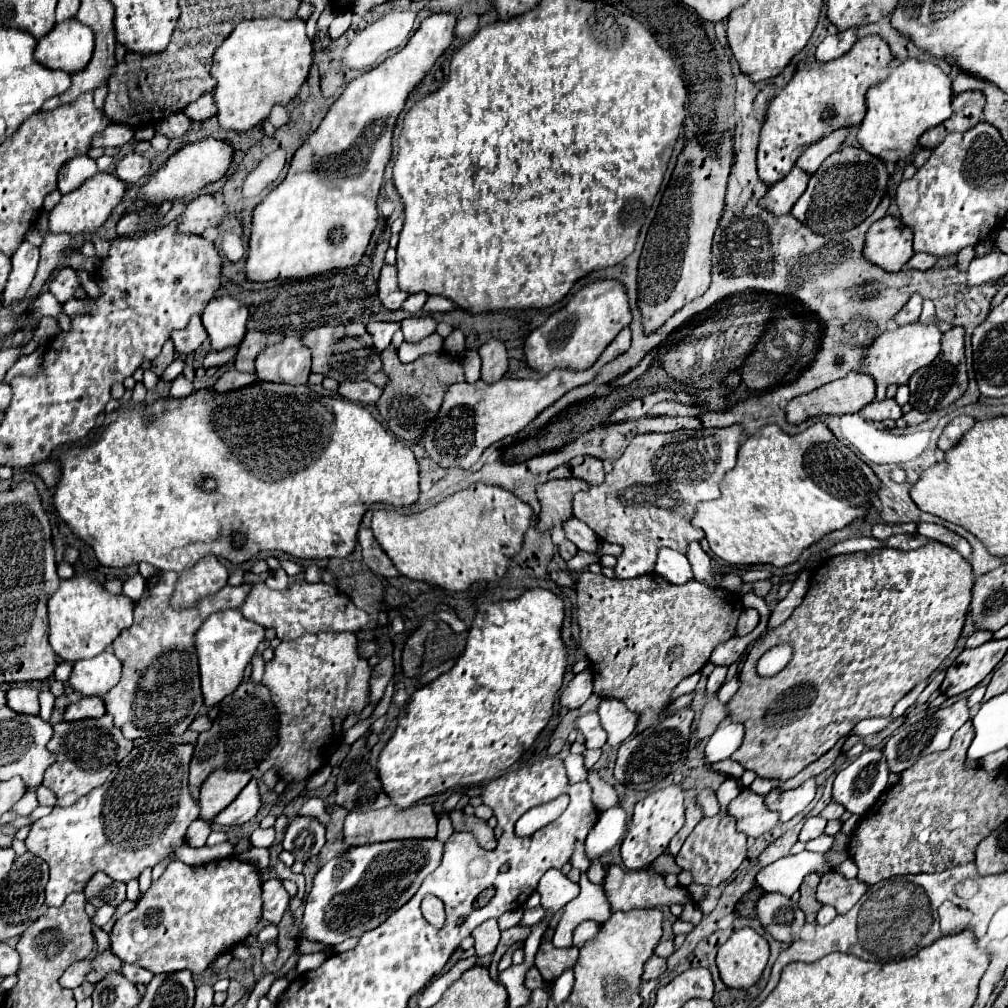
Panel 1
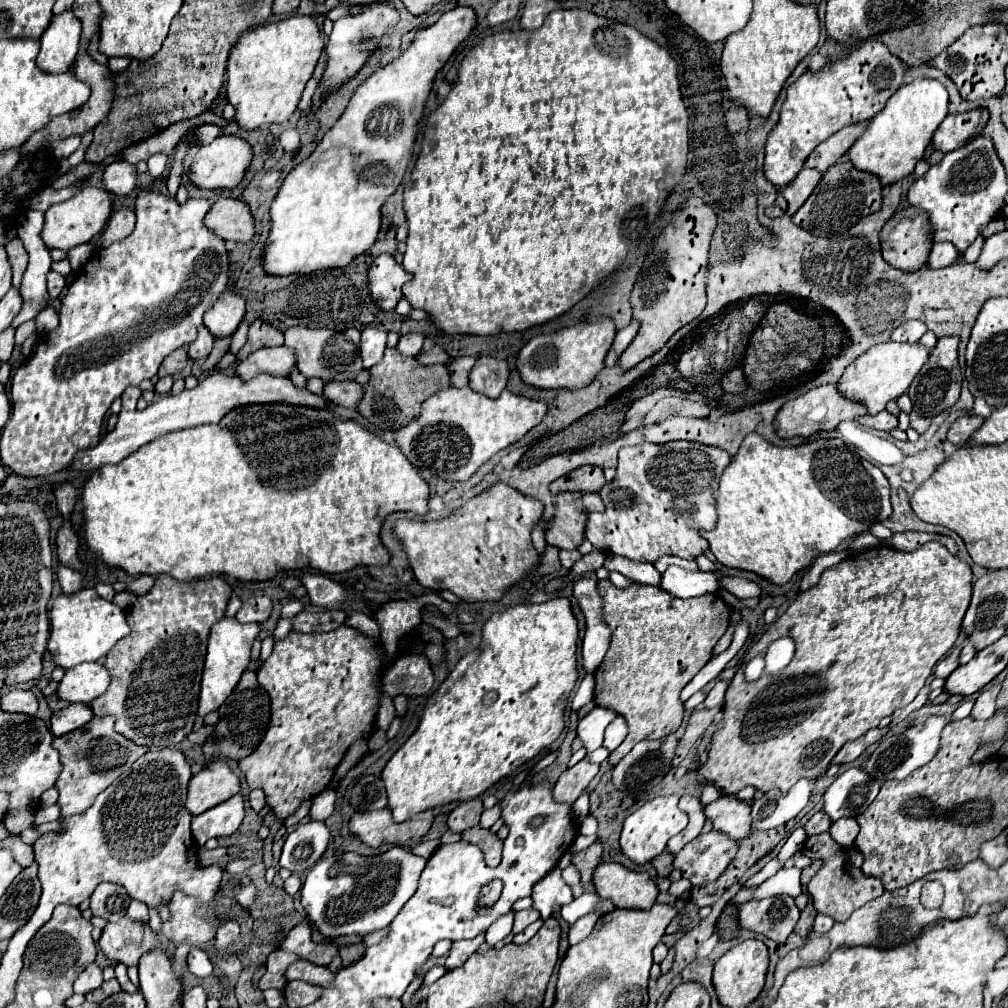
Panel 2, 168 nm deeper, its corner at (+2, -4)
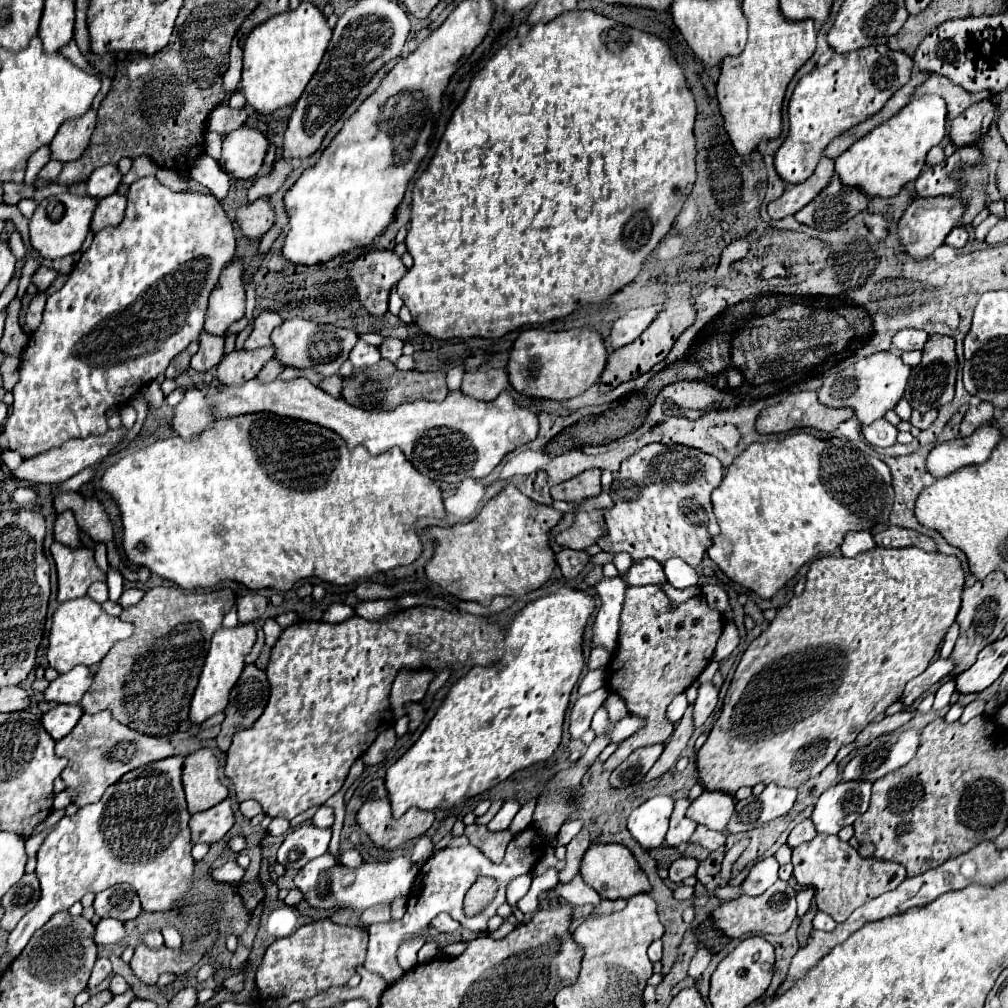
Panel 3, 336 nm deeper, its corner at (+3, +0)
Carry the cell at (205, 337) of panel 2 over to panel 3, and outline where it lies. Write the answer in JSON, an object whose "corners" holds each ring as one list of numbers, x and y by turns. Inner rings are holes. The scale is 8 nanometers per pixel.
{"corners":[[200,335,200,351,192,357,194,371,208,371,216,367,224,357,224,335]]}

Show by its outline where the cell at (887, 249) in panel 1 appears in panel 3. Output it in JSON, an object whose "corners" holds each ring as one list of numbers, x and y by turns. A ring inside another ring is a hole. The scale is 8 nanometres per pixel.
{"corners":[[934,197,934,199,914,199,908,209,904,211,898,233,900,243,904,251,916,259,924,259,934,253,944,243,944,237,956,227,956,221,960,221,960,213,964,213,964,205,956,201,956,197]]}

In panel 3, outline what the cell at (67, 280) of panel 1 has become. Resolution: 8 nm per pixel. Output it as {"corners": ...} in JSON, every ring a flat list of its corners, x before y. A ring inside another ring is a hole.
{"corners":[[38,267,38,271,32,277,32,283,36,285,38,291,46,291,52,285,54,279,56,279,56,271,54,269,50,269,50,267]]}

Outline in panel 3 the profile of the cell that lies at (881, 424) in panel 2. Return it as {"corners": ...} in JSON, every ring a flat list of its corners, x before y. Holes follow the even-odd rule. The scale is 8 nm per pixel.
{"corners":[[878,419,872,425,862,425,862,435,874,447,892,447,896,443,898,431,886,419]]}

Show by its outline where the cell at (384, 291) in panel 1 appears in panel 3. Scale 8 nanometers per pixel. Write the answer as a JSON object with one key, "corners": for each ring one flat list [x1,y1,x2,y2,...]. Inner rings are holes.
{"corners":[[368,251,358,257,348,277,356,287,356,299,372,317,382,317,388,311,390,289,406,275,402,259,394,251]]}

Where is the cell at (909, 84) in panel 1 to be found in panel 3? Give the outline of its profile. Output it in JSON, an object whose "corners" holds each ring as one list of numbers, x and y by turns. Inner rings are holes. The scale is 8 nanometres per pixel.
{"corners":[[914,95,912,101,892,119,886,123,878,125,874,131,870,131,866,137,858,139,848,151,844,151,840,157,836,157,836,175,844,185,858,187,864,195,868,197,894,197,900,193,900,189,908,183,914,181,924,163,926,163,926,153,938,145,946,135,946,103,940,95]]}

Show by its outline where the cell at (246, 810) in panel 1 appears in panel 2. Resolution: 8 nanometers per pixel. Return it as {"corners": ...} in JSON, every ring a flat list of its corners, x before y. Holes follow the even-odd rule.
{"corners":[[233,795,229,801,217,805,217,809,209,809,209,813,201,813,193,817,191,831,199,845,203,845,211,837,225,837,239,829,245,817,243,795]]}

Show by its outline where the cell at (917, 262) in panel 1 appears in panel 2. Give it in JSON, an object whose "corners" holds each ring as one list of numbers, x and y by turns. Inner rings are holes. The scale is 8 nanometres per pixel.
{"corners":[[935,243,935,245,931,247,927,267,931,267,931,269,941,269,941,267,951,265,957,257,959,257,959,251,957,251,951,243]]}

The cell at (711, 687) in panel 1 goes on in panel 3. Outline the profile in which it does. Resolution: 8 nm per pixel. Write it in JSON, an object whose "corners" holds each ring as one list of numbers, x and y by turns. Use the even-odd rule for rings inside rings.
{"corners":[[710,681,700,683,700,687,698,687,698,699,694,703,694,727,704,725,704,721,714,711,716,703,718,703,718,689]]}

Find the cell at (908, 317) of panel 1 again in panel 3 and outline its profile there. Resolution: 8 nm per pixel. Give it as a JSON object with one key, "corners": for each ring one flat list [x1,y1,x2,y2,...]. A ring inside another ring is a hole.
{"corners":[[902,329,894,335,892,343,900,351,914,351,914,349,924,349,924,343,928,341,928,333,920,329]]}

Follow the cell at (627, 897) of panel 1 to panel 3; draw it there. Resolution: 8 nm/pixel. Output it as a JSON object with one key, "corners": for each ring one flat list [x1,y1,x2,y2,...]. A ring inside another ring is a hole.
{"corners":[[592,843,582,857,580,875,604,899,618,899,618,897,628,899,632,895,646,893,650,889,646,873,640,869,630,849,620,843]]}

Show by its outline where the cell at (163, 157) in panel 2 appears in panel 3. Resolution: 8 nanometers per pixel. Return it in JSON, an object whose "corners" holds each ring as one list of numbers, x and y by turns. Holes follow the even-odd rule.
{"corners":[[148,175,148,177,142,177,142,179,134,181,130,185,126,197,128,197,128,205,126,205,126,213,124,213,122,223,116,225,116,227,102,229,100,233,94,235,94,241,92,241,90,249,82,253,82,259,78,261,78,265,68,275,62,289,48,297,42,323,32,333,32,337,28,341,28,347,26,347,22,359,20,359,20,383,12,391,14,393,14,405,12,405,12,413,8,415,8,419,4,423,4,433,8,437,8,447,18,451,24,459,34,457,34,455,38,455,42,451,48,451,52,447,58,447,58,445,66,443,68,439,102,435,104,431,108,431,106,411,114,405,128,405,130,399,134,399,146,387,146,383,154,381,160,373,164,373,166,367,170,365,170,361,176,355,180,355,194,339,200,337,208,297,210,297,214,285,218,283,218,277,220,277,224,265,230,263,236,255,236,239,234,239,232,221,226,217,222,205,212,195,196,193,196,191,174,193,168,187,164,187,154,175]]}

